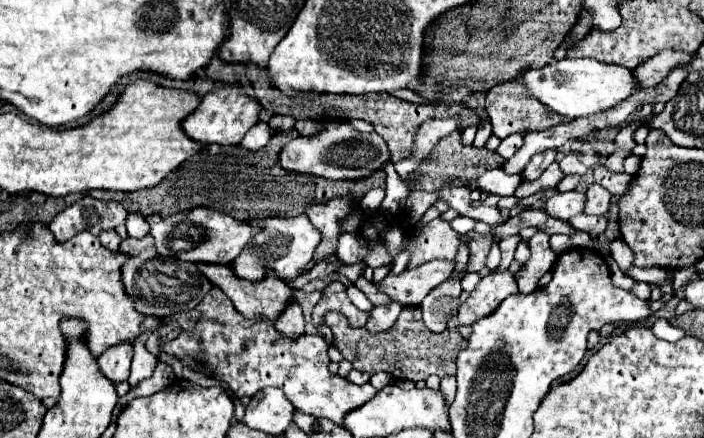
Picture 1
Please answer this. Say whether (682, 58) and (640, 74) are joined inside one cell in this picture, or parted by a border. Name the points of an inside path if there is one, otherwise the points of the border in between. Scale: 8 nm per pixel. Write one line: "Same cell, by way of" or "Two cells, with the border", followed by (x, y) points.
Same cell, by way of (648, 69)

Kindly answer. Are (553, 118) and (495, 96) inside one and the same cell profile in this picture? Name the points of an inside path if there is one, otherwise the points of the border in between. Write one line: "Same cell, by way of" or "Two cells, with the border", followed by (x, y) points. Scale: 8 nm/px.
Same cell, by way of (525, 104)

